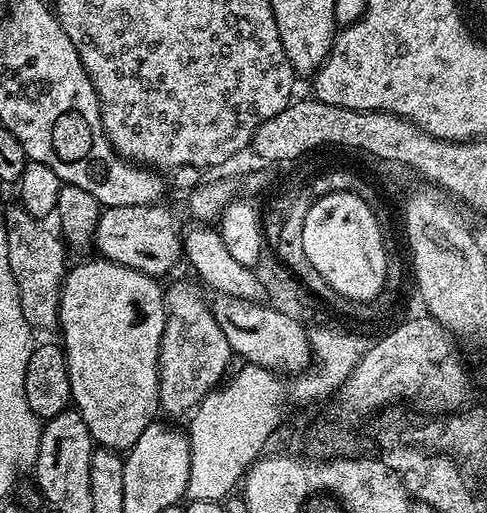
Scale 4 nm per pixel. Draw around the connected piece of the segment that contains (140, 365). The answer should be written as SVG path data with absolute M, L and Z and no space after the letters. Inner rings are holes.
M102 256L94 257L76 266L74 263L63 277L58 329L63 330L61 345L67 356L71 400L88 426L92 443L104 450L127 452L140 439L141 432L156 421L161 410L159 345L167 323L167 299L164 287L159 287L154 277Z

